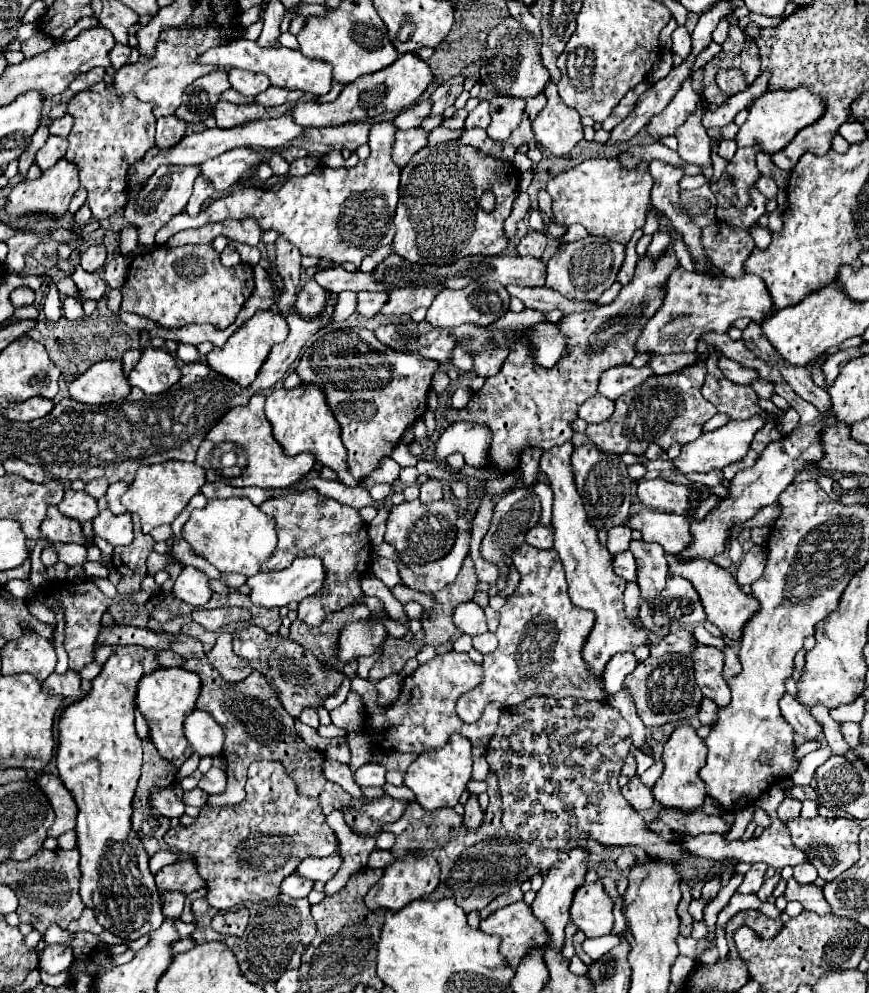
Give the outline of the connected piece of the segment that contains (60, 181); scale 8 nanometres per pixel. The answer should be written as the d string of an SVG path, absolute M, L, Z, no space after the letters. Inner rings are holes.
M65 157L61 161L57 161L53 167L45 169L41 173L41 177L33 179L33 181L21 181L17 183L11 193L9 193L9 201L7 201L7 213L13 217L13 219L19 219L27 213L51 213L55 217L61 217L67 207L69 207L69 201L73 197L73 193L79 189L79 169L67 161Z

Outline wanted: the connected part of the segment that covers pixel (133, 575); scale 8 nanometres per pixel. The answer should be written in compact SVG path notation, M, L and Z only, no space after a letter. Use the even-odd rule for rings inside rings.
M133 515L133 531L135 531L133 543L125 545L125 547L115 547L115 551L111 555L115 569L123 575L123 583L117 585L121 595L139 591L139 583L147 575L147 569L145 569L147 555L153 551L153 545L155 545L153 537L145 535L141 531L137 515Z

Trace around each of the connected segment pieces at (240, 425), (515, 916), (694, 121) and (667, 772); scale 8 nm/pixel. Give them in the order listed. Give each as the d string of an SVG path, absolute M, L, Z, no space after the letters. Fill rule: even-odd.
M253 395L249 405L227 411L225 417L205 435L203 443L199 445L195 465L205 469L207 481L227 481L235 487L277 489L297 483L313 469L315 459L311 453L299 453L295 457L283 455L279 443L273 439L271 423L263 413L263 405L265 395Z
M525 901L511 903L491 913L485 921L481 921L481 931L501 937L499 953L511 965L517 965L533 943L547 941L543 925L533 917L531 907L525 905Z
M703 67L695 69L691 73L691 83L695 87L695 93L699 95L699 109L695 113L689 115L689 119L679 127L679 131L675 133L677 141L679 141L679 155L683 161L699 165L701 173L711 179L713 175L713 163L711 163L711 147L709 147L709 135L705 131L705 127L701 125L701 117L705 113L705 109L709 107L705 95L703 95Z
M679 725L665 743L665 749L663 749L665 769L653 787L653 797L663 807L677 807L681 811L693 811L701 807L705 799L705 785L697 771L703 767L705 757L707 757L707 747L703 739L697 735L697 731L691 725Z

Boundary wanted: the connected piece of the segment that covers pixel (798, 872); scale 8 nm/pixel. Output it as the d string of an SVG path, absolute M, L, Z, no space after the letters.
M803 863L803 865L795 867L793 877L799 879L799 883L813 883L817 879L817 871L815 871L815 867L811 867L811 863Z

